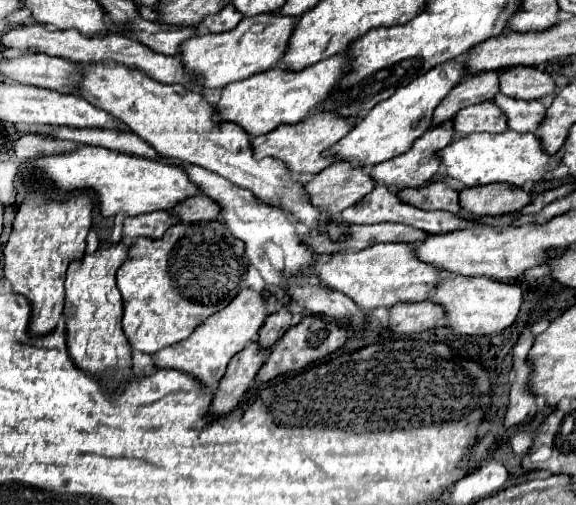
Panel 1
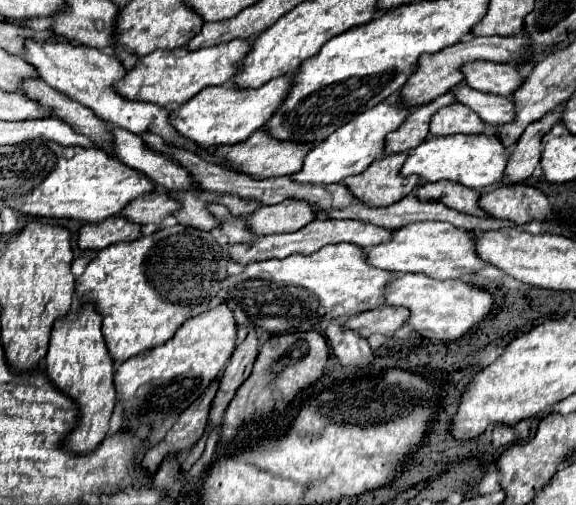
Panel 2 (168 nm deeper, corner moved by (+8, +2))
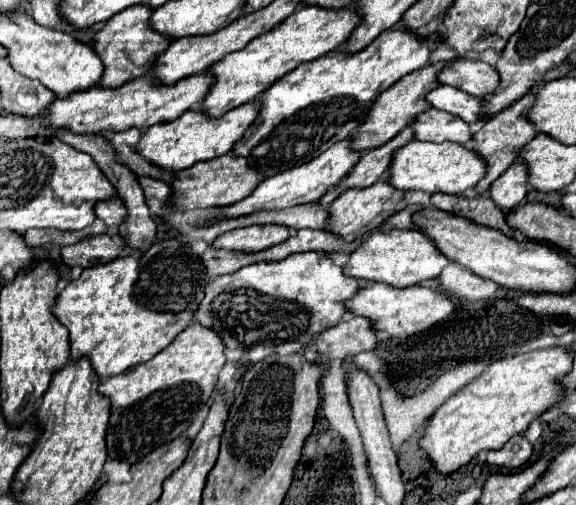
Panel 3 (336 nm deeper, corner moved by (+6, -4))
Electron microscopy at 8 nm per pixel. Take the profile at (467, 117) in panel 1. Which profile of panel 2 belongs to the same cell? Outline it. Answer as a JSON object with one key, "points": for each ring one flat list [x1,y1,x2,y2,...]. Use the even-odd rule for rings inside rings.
{"points":[[449,104,433,114,429,134,481,134,485,130,483,120,463,104]]}

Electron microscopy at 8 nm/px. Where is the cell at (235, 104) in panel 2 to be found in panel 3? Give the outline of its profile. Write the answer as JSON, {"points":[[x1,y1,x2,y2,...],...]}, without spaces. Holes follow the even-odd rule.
{"points":[[259,102,241,104,241,106,233,108,231,112,225,112,219,118,211,118,207,112,203,114,203,110,187,110,171,122,163,122,163,124,155,124,155,126,147,128,137,150,149,162,153,162,161,168,167,168,173,172,185,170,201,160,211,160,211,158,231,152,235,142,239,142,239,138,243,138,247,128,255,122,257,114,259,114]]}

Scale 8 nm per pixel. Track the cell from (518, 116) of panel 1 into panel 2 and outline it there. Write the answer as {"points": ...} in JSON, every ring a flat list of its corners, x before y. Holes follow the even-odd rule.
{"points":[[459,84,451,88,455,102,465,104,471,108,487,126,497,126,497,124,507,124,515,116,515,106,509,98,505,96,495,96,487,92,479,92,469,88,467,84]]}

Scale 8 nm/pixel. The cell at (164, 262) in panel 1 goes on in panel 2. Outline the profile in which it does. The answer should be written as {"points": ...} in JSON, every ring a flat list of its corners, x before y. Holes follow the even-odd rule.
{"points":[[181,224,161,228,155,234,135,242,121,242,99,250,97,256,87,264,85,272,75,280,75,304,91,304,97,308,97,312,103,316,103,338,113,362,125,362,143,350,165,344,185,320,207,312,221,286,221,280,215,276,221,276,221,268,225,266,225,250,215,242,211,232,201,232]]}

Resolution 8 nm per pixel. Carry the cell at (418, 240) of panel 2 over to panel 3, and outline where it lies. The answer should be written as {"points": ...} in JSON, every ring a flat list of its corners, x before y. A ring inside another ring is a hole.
{"points":[[375,230,349,256,343,270,347,276,359,278,359,280,375,280,375,282,391,284,395,288,407,288,419,282,395,282,395,280,421,280,421,282,431,280,431,278,437,278,439,272,451,262,453,260,447,258,443,252,439,252,435,242,419,230,387,230,387,232]]}

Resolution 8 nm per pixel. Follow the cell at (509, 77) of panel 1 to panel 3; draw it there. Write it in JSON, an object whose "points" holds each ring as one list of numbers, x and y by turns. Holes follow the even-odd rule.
{"points":[[457,58,451,66,445,66,439,72,439,82,455,86,477,98,493,94,501,84,499,72,493,66,481,60,465,60,465,58]]}

